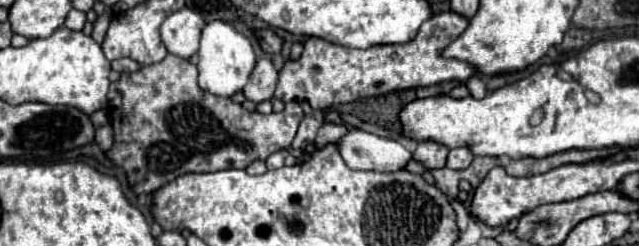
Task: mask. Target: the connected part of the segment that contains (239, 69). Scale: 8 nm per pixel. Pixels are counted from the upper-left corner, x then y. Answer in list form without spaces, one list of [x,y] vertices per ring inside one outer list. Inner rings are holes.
[[[209,21],[203,27],[198,56],[199,87],[217,97],[233,97],[235,93],[243,91],[243,87],[249,81],[249,75],[257,63],[257,55],[255,55],[255,49],[253,49],[253,43],[249,41],[249,37],[245,37],[243,33],[239,33],[233,25],[229,25],[225,21]]]

